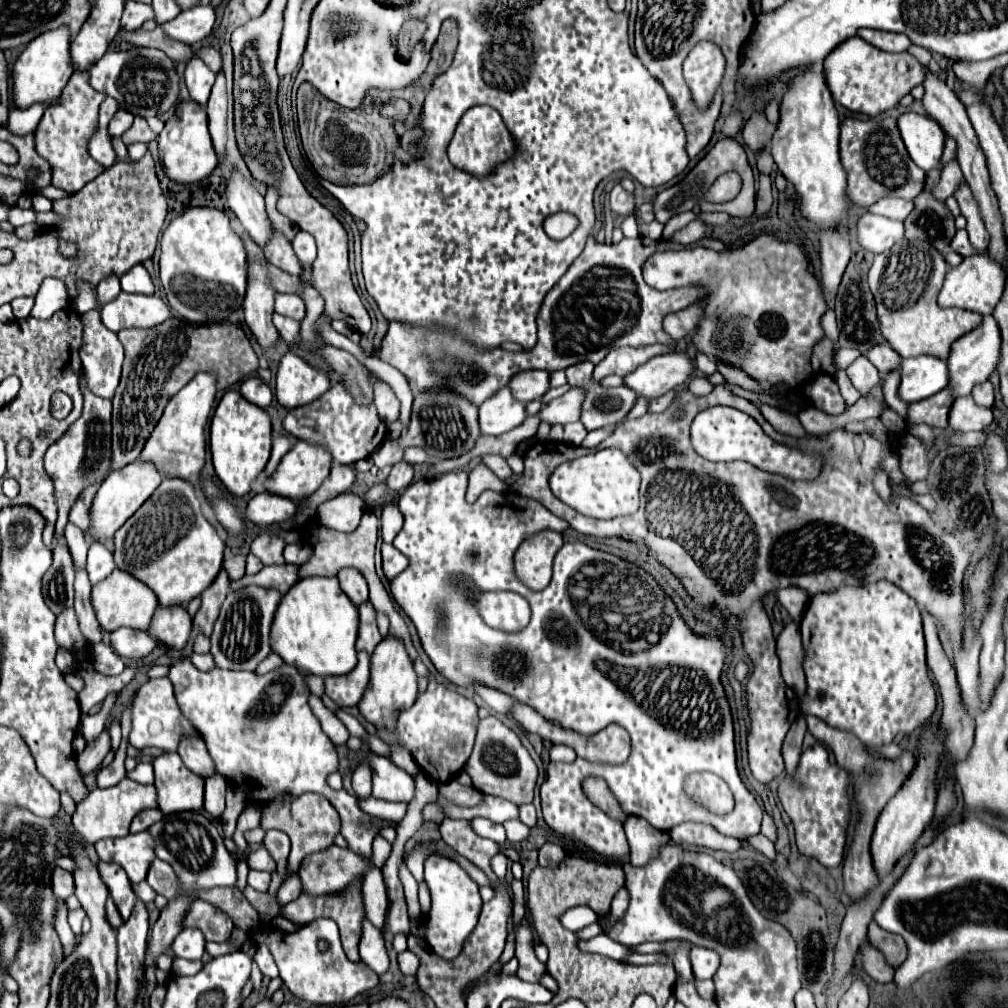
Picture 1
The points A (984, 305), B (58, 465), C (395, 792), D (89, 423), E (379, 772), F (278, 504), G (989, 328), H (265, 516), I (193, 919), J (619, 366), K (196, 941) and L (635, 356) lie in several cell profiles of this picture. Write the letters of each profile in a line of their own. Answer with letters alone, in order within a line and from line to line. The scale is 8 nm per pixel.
A
B D
C E
F H
G
I
J L
K

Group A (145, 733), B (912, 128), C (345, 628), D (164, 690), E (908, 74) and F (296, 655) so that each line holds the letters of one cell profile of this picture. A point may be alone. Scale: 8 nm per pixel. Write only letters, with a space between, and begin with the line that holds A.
A D
B
C F
E

